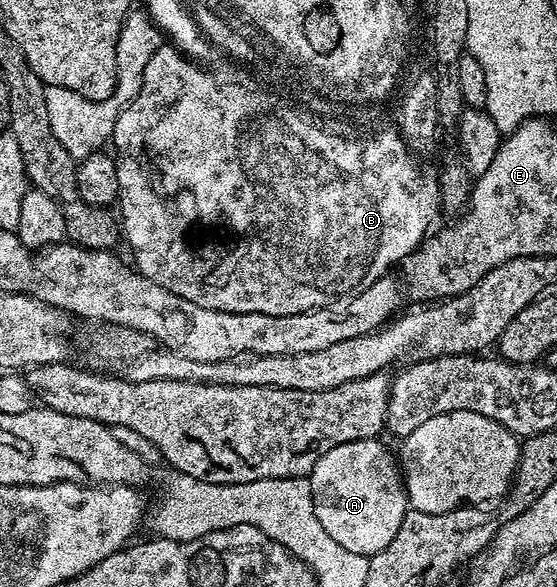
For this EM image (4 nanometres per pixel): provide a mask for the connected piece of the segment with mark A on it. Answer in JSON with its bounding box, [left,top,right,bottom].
[308,438,408,558]

